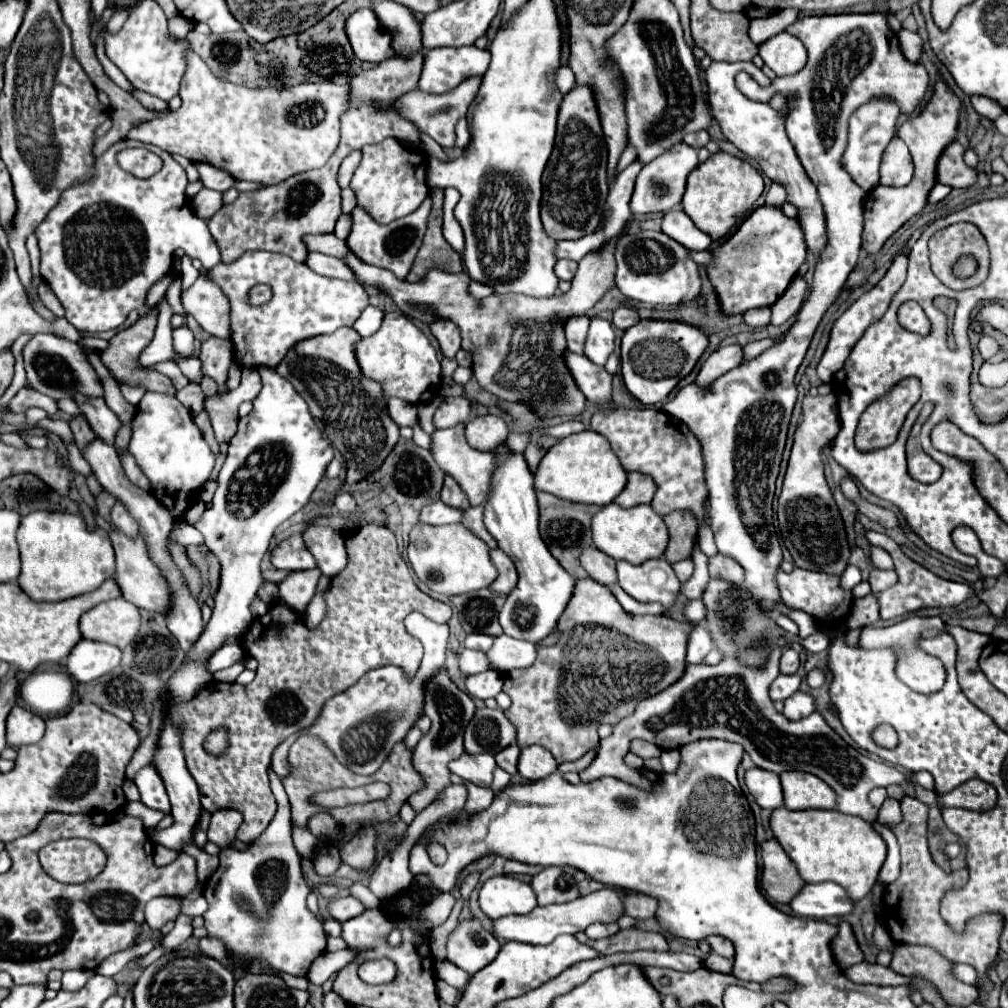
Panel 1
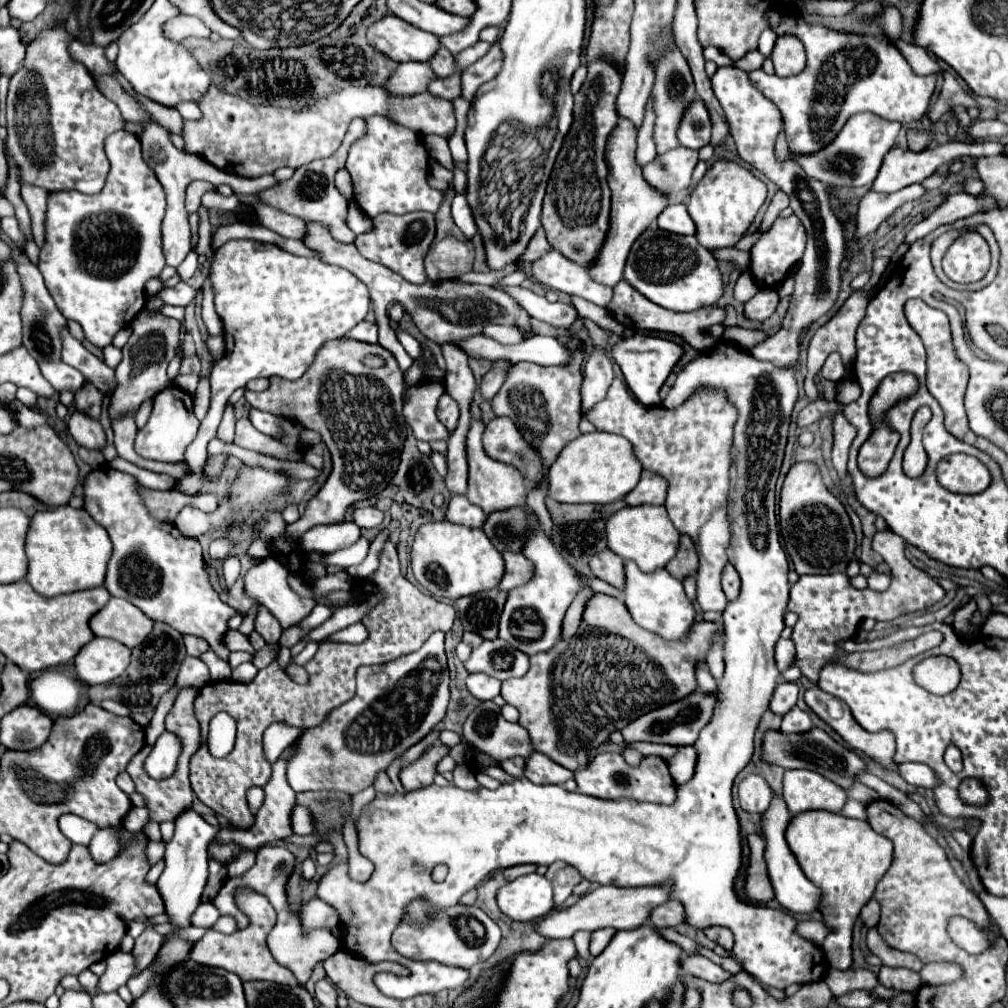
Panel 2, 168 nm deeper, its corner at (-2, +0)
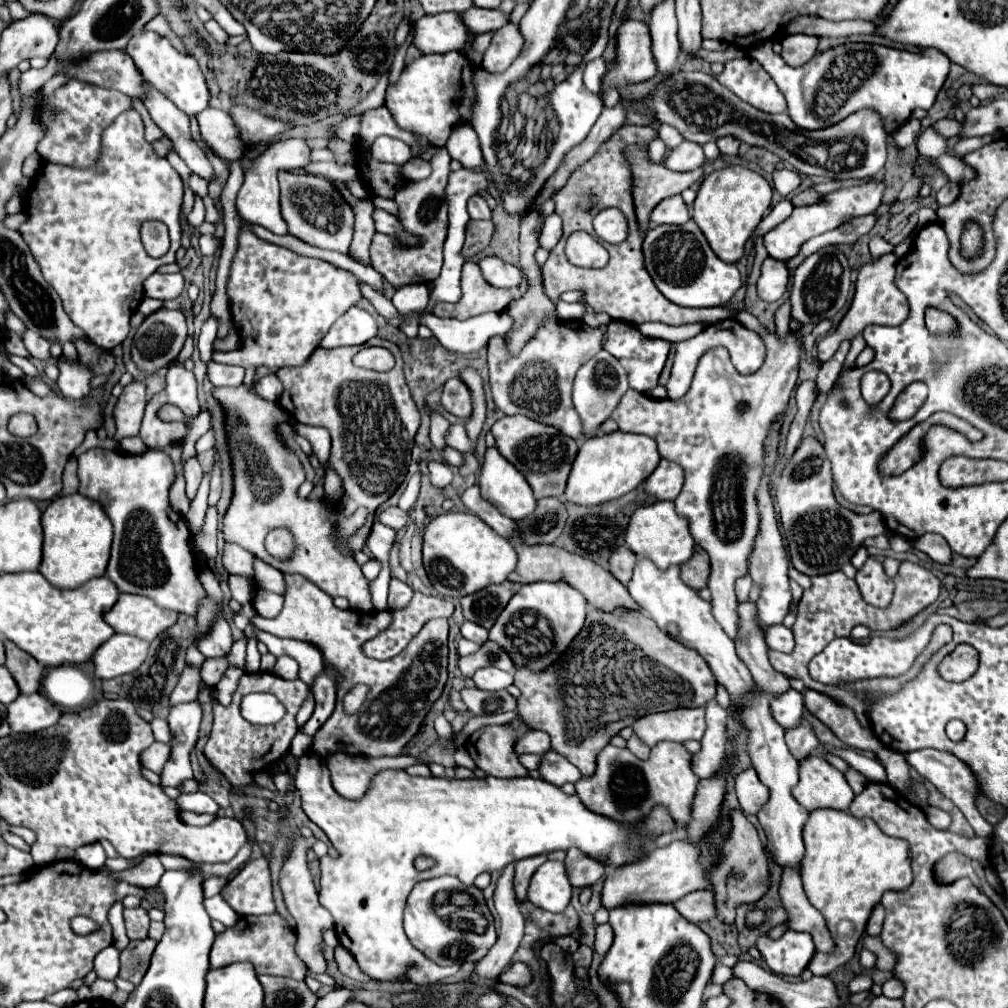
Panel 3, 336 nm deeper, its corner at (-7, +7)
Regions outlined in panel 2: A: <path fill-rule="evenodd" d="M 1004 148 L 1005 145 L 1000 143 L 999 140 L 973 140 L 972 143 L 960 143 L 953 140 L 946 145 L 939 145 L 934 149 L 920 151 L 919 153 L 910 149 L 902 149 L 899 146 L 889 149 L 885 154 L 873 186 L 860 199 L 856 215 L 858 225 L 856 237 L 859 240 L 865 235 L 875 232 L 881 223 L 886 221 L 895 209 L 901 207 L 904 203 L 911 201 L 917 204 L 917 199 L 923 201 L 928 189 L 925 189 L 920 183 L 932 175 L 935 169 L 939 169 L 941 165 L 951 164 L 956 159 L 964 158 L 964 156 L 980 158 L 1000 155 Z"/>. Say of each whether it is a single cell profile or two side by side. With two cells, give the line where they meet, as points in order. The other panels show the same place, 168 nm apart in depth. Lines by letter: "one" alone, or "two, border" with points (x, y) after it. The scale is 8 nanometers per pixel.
A: two, border (919, 184), (909, 184), (894, 192), (870, 190)

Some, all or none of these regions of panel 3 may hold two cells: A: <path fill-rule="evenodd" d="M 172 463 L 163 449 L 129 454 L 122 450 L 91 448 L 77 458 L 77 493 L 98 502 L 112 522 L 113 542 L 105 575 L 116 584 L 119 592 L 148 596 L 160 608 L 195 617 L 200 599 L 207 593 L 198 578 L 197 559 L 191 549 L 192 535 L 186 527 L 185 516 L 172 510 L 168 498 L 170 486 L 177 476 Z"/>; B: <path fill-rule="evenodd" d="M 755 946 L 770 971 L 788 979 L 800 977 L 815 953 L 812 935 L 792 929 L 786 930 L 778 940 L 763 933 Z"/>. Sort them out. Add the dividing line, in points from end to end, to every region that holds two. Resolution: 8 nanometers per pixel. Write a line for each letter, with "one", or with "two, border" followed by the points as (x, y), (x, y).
A: one
B: one

